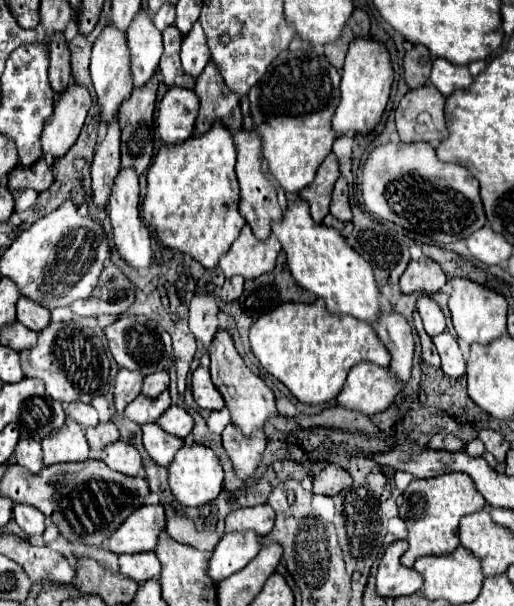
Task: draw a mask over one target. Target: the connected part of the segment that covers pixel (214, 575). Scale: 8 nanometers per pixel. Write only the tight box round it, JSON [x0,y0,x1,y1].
[209,530,261,584]

